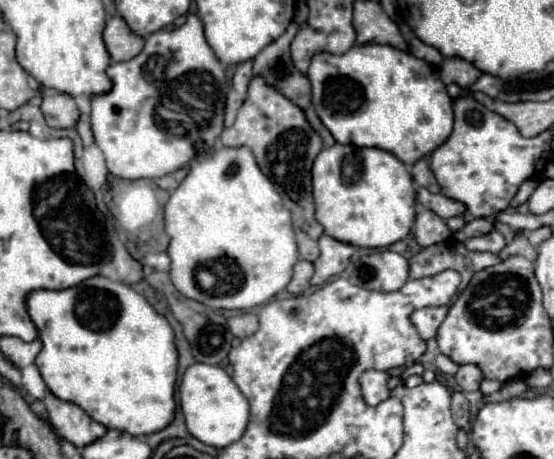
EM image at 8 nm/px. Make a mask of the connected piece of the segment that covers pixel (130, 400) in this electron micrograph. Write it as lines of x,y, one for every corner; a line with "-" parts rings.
94,275
70,289
36,289
28,293
26,309
42,341
36,367
58,399
76,403
104,427
128,431
134,437
160,431
174,419
174,385
178,369
174,331
130,285

